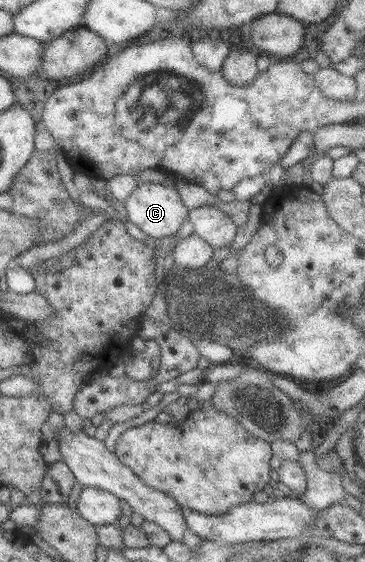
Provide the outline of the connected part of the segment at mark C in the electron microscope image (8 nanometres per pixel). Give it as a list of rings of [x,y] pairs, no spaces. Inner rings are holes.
[[[144,182],[137,184],[122,201],[128,220],[145,235],[157,242],[161,237],[173,236],[186,221],[188,210],[183,206],[172,185]]]

